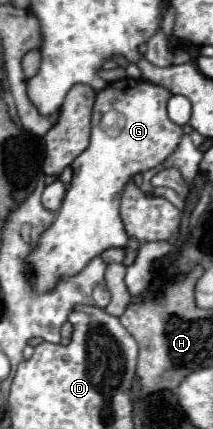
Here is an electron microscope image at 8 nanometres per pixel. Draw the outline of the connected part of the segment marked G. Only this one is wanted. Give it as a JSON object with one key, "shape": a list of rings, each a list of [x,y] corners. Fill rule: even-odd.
{"shape":[[[143,79],[113,81],[97,93],[89,147],[71,163],[73,181],[57,219],[41,235],[37,249],[29,255],[37,291],[49,291],[63,275],[79,273],[93,257],[107,249],[127,247],[129,237],[119,217],[123,189],[135,175],[161,165],[179,147],[183,137],[183,127],[173,123],[167,115],[169,99],[169,89]],[[107,115],[115,119],[113,123],[117,127],[103,127],[103,121],[109,119]]]}

